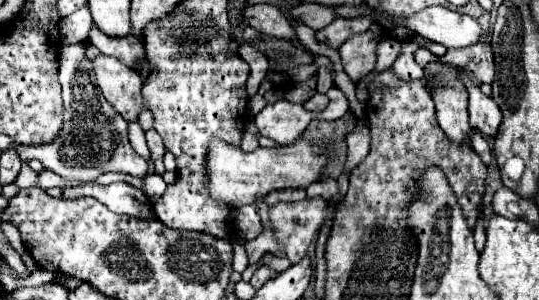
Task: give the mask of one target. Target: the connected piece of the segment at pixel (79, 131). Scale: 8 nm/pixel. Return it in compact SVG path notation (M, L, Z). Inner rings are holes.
M65 45L59 55L59 83L65 101L65 127L51 145L27 147L21 155L25 159L39 159L45 169L63 179L95 181L107 171L121 171L133 177L145 177L149 163L139 157L127 141L127 121L119 117L105 101L93 71L91 59L85 57L85 45Z

